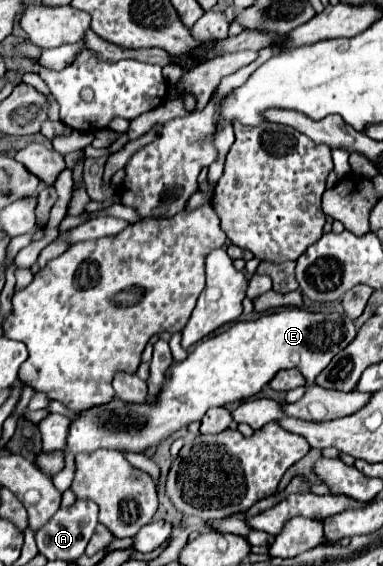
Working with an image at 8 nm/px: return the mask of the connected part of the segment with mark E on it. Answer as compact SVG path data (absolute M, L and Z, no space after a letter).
M288 308L284 312L276 312L276 314L258 318L258 320L236 322L226 332L220 332L220 334L210 336L210 338L202 338L196 344L196 350L192 350L186 360L174 362L170 366L168 376L166 376L160 392L156 394L156 398L152 402L128 404L128 402L120 402L120 398L114 398L106 406L92 406L90 410L82 410L70 422L66 448L64 448L66 466L64 466L62 472L58 472L58 480L54 480L54 486L60 492L70 488L70 484L74 480L74 470L76 470L76 462L74 462L76 454L94 452L94 450L104 448L104 450L138 452L138 454L150 456L150 452L154 452L168 436L172 436L180 428L188 426L190 422L200 420L210 408L240 402L240 400L246 400L246 398L258 394L274 378L274 374L278 370L298 366L298 370L306 378L306 384L314 384L314 378L340 352L340 344L342 344L342 350L344 350L354 340L354 336L356 336L356 328L354 328L352 320L348 318L348 324L346 324L344 316L340 316L338 312L332 312L332 314L318 312L318 314L314 314L314 312L306 312L306 310L300 310L300 308Z

